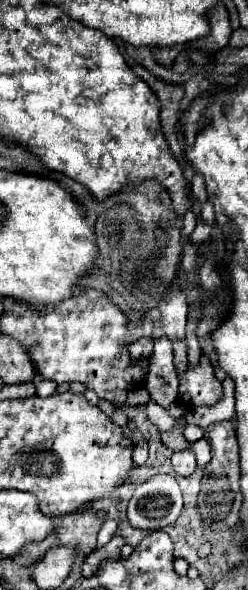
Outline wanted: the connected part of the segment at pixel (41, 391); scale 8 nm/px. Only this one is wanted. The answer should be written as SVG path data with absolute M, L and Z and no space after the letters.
M36 373L36 381L34 383L36 383L36 395L38 397L48 397L48 395L52 395L56 391L56 383L40 377L38 373Z

